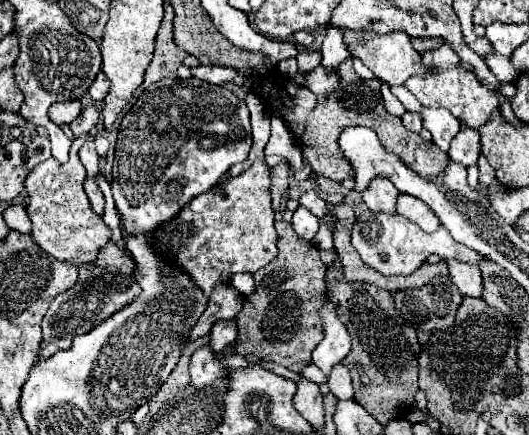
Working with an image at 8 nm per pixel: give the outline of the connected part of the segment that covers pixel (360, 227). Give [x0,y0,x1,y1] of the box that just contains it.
[352,210,480,276]

